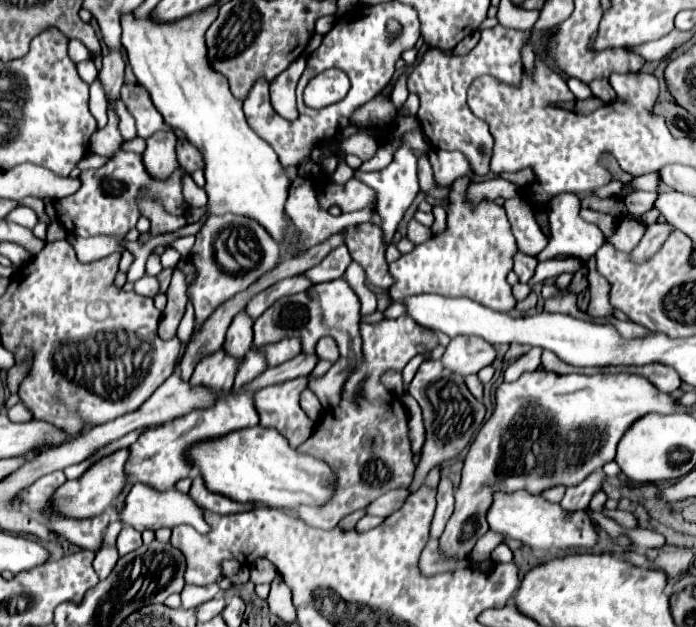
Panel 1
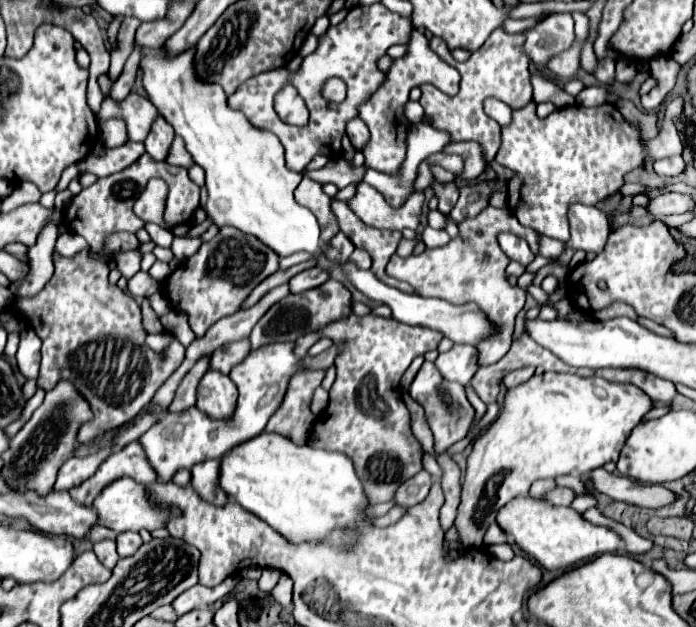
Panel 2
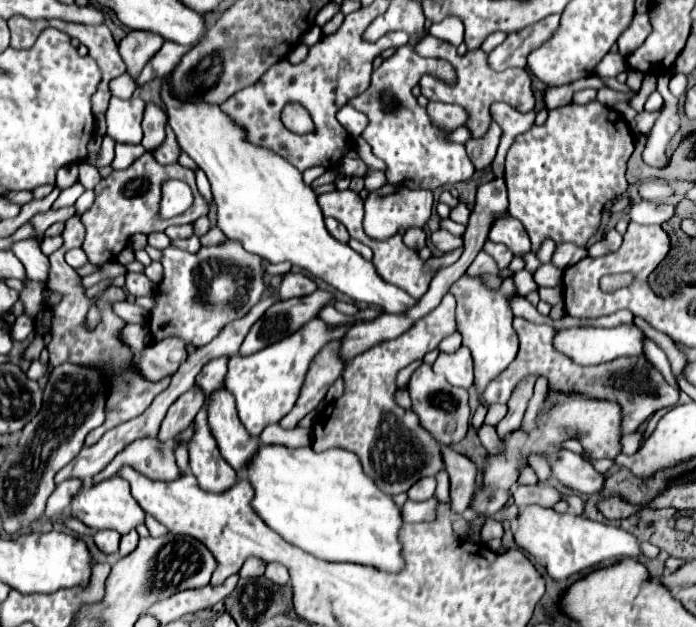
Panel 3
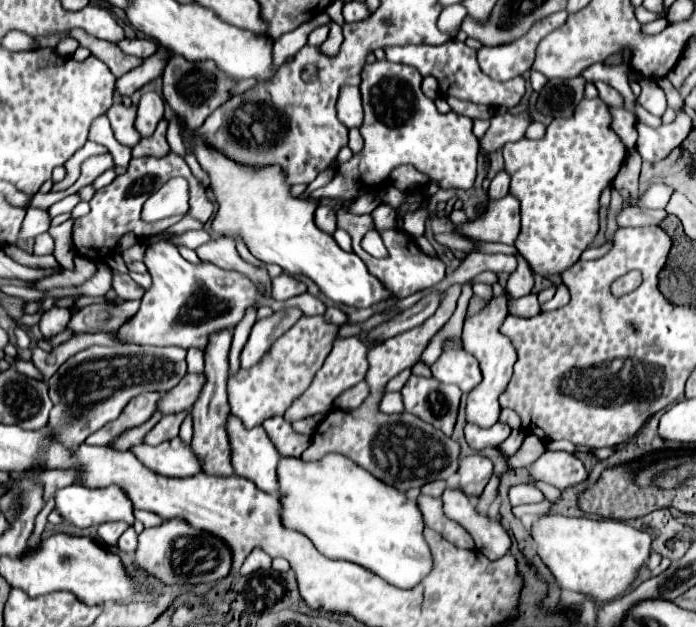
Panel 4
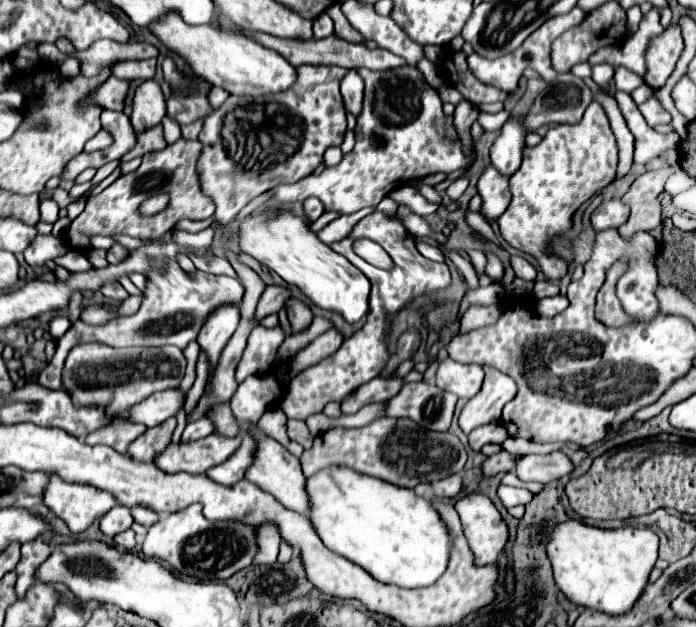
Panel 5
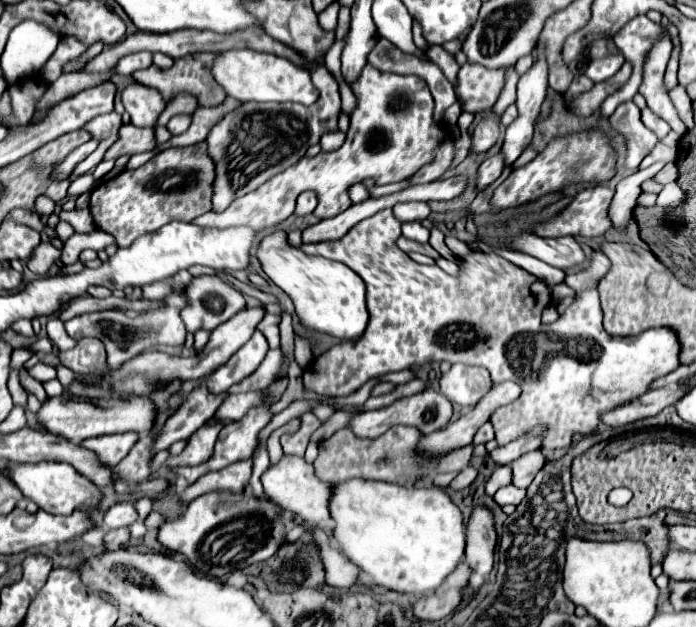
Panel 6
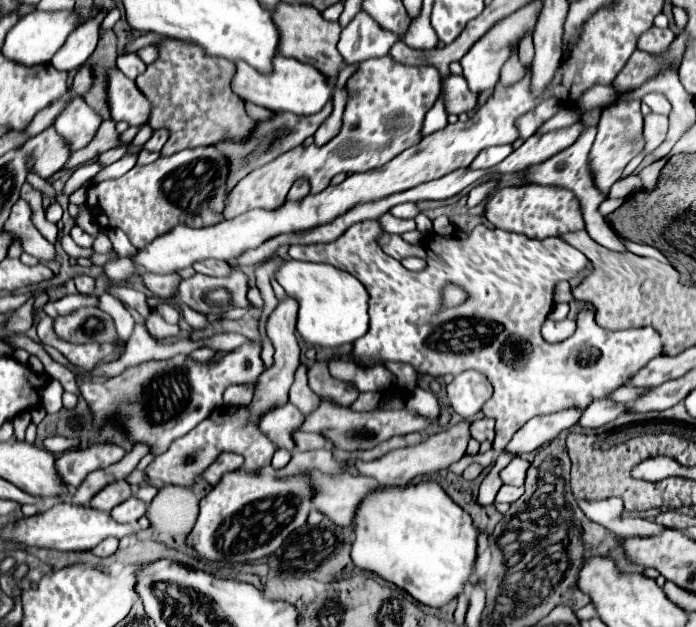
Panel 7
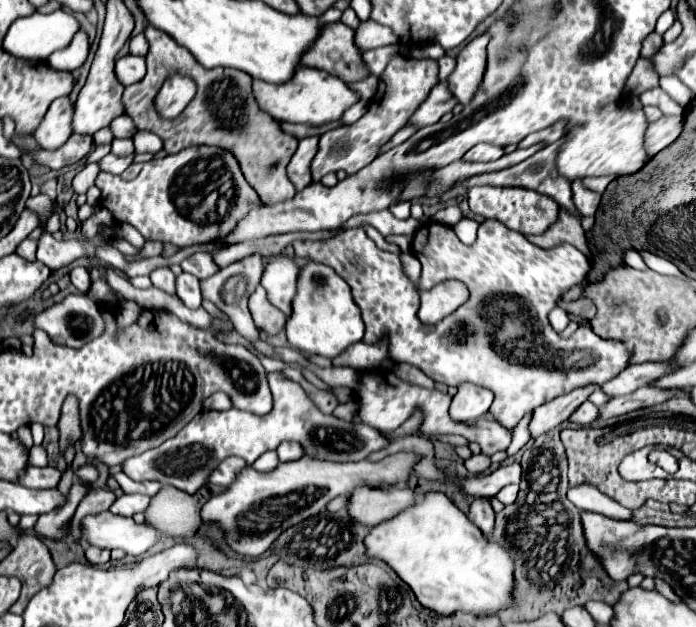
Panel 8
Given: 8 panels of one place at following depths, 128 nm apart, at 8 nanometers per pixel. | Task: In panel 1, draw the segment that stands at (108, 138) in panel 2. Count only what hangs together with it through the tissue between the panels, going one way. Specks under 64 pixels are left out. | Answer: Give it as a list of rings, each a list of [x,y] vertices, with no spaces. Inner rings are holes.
[[[122,100],[116,102],[116,114],[120,116],[120,132],[122,132],[124,140],[132,140],[132,138],[136,138],[136,136],[138,136],[138,134],[136,134],[136,124],[134,124],[130,112],[124,108]]]

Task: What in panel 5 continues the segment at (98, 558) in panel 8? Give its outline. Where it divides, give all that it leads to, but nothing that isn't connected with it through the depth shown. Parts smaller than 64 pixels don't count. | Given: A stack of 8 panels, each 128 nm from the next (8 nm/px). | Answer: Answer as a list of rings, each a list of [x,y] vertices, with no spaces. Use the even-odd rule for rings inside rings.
[[[126,530],[126,532],[118,534],[118,536],[114,536],[114,542],[116,542],[118,546],[124,546],[126,550],[132,550],[132,548],[136,546],[136,540],[134,540],[134,532],[132,532],[132,530]]]

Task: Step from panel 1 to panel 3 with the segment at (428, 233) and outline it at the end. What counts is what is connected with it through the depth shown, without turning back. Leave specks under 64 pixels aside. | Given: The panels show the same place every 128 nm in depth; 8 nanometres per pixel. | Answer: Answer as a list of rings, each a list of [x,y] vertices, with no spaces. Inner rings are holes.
[[[436,230],[436,232],[432,232],[430,240],[432,240],[434,248],[438,248],[438,250],[442,250],[442,252],[450,252],[450,250],[456,250],[456,248],[462,246],[462,238],[460,238],[460,236],[452,236],[452,234],[446,232],[446,230]]]

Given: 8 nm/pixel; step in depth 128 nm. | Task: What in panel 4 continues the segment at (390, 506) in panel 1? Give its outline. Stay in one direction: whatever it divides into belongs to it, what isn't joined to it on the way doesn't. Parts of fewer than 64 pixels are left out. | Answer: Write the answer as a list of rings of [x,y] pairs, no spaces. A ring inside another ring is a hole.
[[[434,480],[434,482],[428,482],[428,484],[424,484],[424,486],[420,488],[420,494],[434,496],[434,498],[440,498],[440,496],[442,496],[442,492],[444,492],[444,488],[446,488],[446,482],[442,482],[442,480]]]

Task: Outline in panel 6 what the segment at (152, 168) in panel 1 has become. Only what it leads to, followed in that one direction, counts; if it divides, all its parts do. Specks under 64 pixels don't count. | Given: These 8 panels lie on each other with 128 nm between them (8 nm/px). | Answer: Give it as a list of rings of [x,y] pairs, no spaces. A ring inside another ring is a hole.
[[[132,82],[122,92],[122,102],[126,112],[130,114],[130,122],[142,128],[154,128],[158,122],[158,116],[166,108],[166,102],[156,88],[136,84],[136,82]]]

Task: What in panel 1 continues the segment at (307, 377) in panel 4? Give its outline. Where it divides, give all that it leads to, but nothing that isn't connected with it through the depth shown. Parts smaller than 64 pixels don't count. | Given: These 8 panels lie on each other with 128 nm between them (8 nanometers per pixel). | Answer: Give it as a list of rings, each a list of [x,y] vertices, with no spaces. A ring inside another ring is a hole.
[[[250,350],[250,352],[246,354],[246,358],[244,358],[244,362],[242,362],[240,370],[238,370],[238,374],[236,374],[234,388],[236,388],[236,390],[238,390],[238,388],[242,388],[246,382],[250,382],[252,378],[256,378],[256,376],[258,376],[258,372],[264,372],[266,368],[268,368],[268,366],[266,366],[264,356],[262,356],[260,352]],[[244,392],[244,394],[230,394],[224,400],[218,400],[216,406],[208,408],[208,410],[200,410],[200,412],[190,412],[188,416],[176,418],[166,422],[160,428],[148,430],[144,436],[140,436],[140,440],[136,444],[132,444],[128,462],[124,466],[124,474],[126,474],[126,484],[122,488],[122,492],[118,494],[118,498],[112,504],[112,512],[120,514],[120,510],[124,508],[124,500],[128,496],[128,490],[132,488],[132,484],[146,484],[158,492],[164,492],[168,488],[172,488],[178,480],[190,476],[192,466],[186,460],[186,450],[206,438],[218,438],[224,436],[232,430],[240,430],[240,428],[250,428],[258,424],[258,414],[256,408],[252,404],[252,392]]]

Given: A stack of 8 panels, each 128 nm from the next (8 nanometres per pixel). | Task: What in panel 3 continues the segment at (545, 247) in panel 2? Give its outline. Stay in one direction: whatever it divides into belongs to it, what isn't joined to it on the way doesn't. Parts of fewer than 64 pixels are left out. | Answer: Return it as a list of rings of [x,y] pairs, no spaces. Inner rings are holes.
[[[564,242],[564,244],[558,244],[558,246],[556,246],[554,256],[552,256],[552,262],[554,262],[554,266],[558,266],[558,268],[564,270],[564,268],[580,262],[580,260],[586,258],[586,256],[588,256],[586,248],[580,248],[580,246],[576,246],[576,244]]]

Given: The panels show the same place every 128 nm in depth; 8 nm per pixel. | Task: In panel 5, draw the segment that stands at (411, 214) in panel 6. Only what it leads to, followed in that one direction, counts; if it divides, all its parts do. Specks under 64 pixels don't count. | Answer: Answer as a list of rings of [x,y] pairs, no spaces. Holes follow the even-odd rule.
[[[402,186],[402,188],[396,188],[388,194],[396,204],[406,204],[414,214],[418,216],[428,216],[428,214],[434,214],[438,210],[438,204],[434,202],[428,202],[416,188],[412,186]]]

